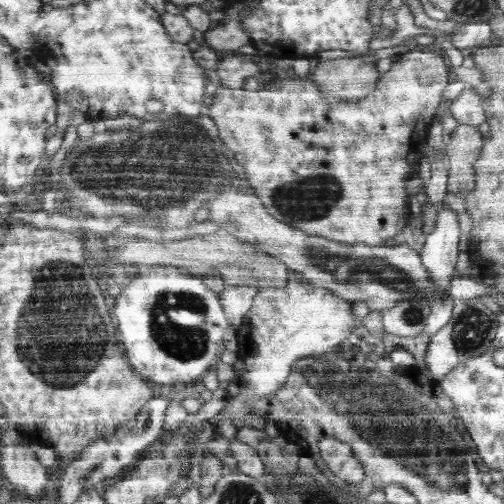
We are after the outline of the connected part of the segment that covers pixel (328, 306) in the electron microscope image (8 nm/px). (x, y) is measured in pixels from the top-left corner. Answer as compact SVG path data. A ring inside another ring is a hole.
M288 282L284 288L262 288L254 297L252 306L244 324L235 332L234 337L239 343L241 361L236 365L238 382L232 388L224 408L218 414L232 419L233 422L244 424L242 418L248 414L248 402L254 397L269 397L273 395L289 377L294 361L324 354L332 348L339 348L341 341L348 338L354 326L362 324L362 318L354 316L352 311L354 302L338 298L336 294L328 292L326 288L312 288L306 282ZM240 366L246 366L244 374L238 374ZM240 384L244 384L240 388ZM238 418L238 420L236 420Z

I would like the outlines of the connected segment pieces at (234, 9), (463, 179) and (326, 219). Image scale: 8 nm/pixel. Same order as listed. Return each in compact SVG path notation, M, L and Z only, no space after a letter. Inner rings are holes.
M236 2L224 11L227 20L210 28L205 33L206 44L214 51L233 52L250 44L251 36L242 27L244 3Z
M459 124L448 138L447 192L455 194L457 198L465 199L466 195L475 187L474 166L485 139L478 127Z
M434 48L408 51L395 58L392 67L378 81L376 88L362 100L347 102L336 96L322 96L318 83L307 78L293 77L290 79L275 79L264 85L264 88L256 91L246 89L231 89L218 86L214 93L214 103L210 106L210 118L217 124L220 138L229 150L236 156L237 162L244 168L244 175L266 211L272 217L286 223L292 228L306 232L309 235L318 235L338 242L366 242L366 244L382 245L388 238L402 233L402 229L409 221L408 208L406 206L408 195L406 194L406 181L416 175L416 167L422 157L422 149L426 143L428 126L438 115L439 106L444 96L443 90L449 81L449 72L444 65L440 52Z

